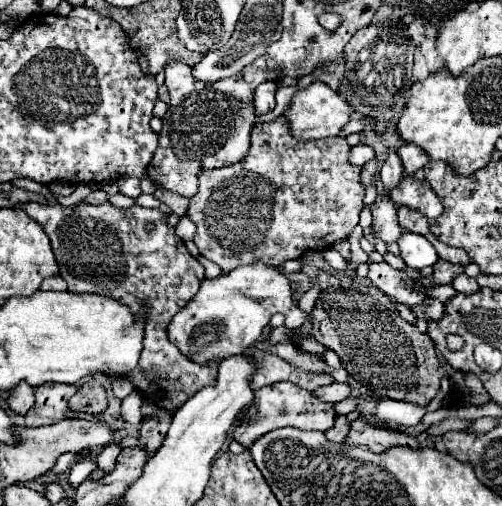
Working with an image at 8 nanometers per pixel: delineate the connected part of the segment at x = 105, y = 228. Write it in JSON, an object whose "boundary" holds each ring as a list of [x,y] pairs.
{"boundary":[[[24,203],[18,207],[44,227],[60,265],[60,277],[68,283],[70,293],[110,295],[112,299],[126,303],[126,307],[134,311],[134,319],[144,315],[146,307],[144,351],[138,367],[130,371],[130,375],[108,373],[110,377],[126,379],[148,403],[162,407],[168,413],[178,411],[178,407],[202,387],[214,385],[218,363],[192,363],[174,343],[170,343],[166,333],[170,319],[198,293],[200,283],[206,277],[204,267],[186,251],[182,239],[174,233],[174,227],[168,225],[164,211],[144,209],[140,205],[118,209],[110,203],[78,203],[74,207],[62,207],[58,203]]]}

